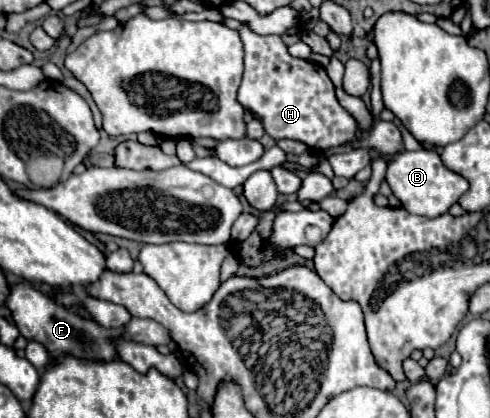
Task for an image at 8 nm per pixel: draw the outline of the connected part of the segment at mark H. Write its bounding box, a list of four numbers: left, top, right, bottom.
[225,20,357,154]

